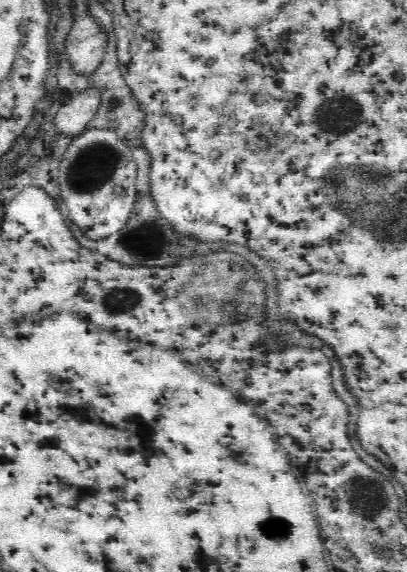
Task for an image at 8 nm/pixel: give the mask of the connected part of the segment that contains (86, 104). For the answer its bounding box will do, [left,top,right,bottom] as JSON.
[56,88,100,138]

